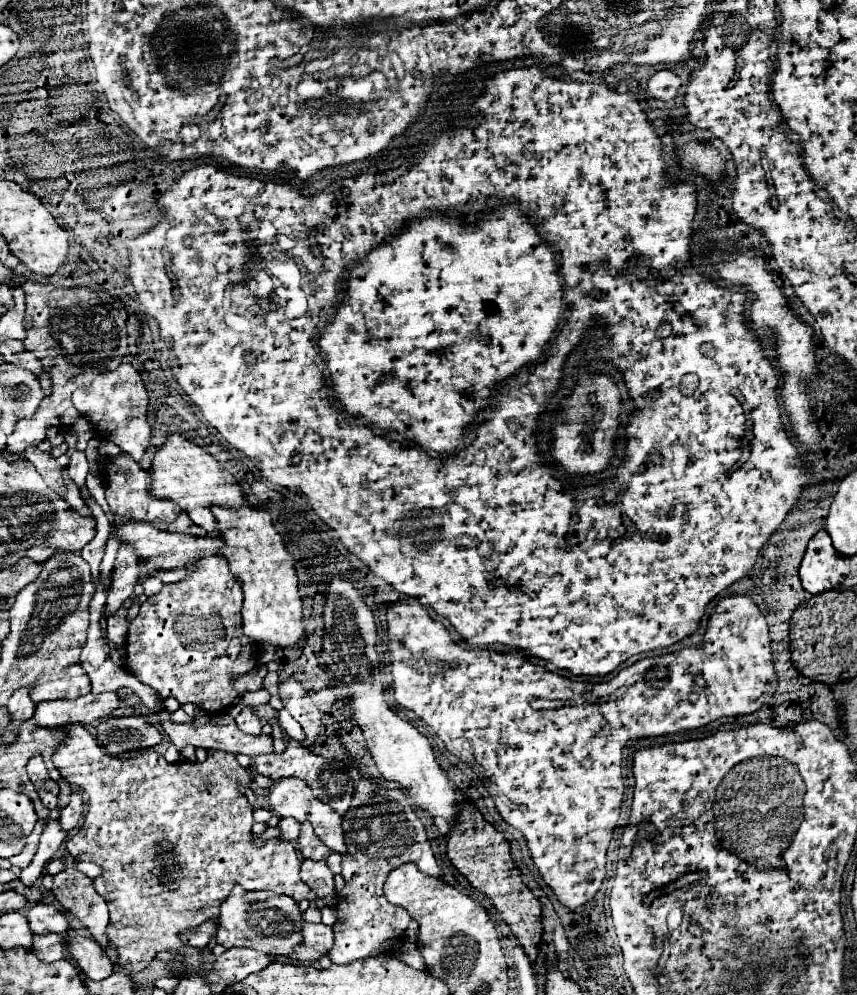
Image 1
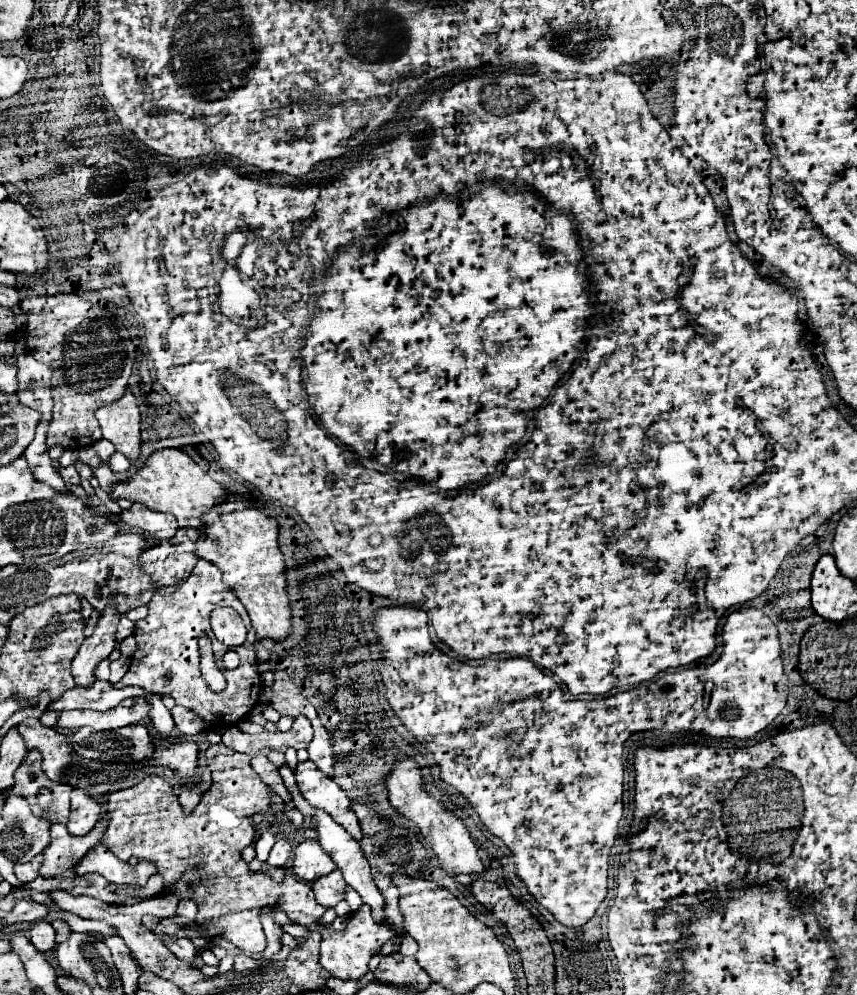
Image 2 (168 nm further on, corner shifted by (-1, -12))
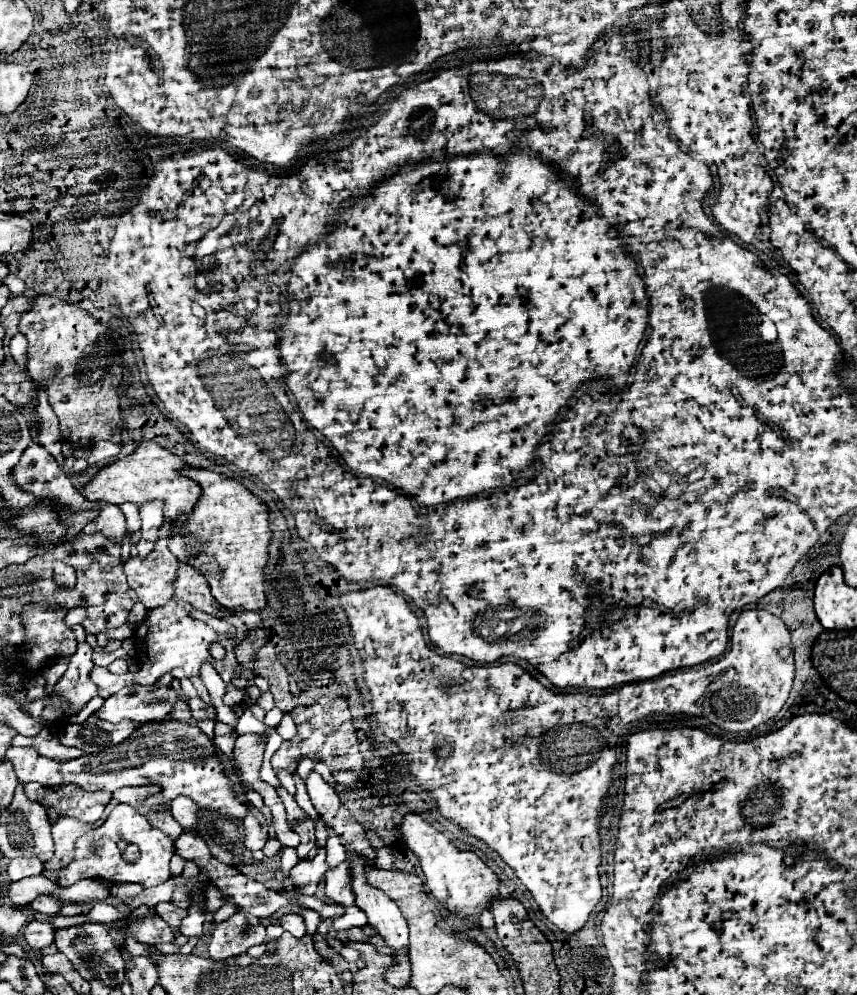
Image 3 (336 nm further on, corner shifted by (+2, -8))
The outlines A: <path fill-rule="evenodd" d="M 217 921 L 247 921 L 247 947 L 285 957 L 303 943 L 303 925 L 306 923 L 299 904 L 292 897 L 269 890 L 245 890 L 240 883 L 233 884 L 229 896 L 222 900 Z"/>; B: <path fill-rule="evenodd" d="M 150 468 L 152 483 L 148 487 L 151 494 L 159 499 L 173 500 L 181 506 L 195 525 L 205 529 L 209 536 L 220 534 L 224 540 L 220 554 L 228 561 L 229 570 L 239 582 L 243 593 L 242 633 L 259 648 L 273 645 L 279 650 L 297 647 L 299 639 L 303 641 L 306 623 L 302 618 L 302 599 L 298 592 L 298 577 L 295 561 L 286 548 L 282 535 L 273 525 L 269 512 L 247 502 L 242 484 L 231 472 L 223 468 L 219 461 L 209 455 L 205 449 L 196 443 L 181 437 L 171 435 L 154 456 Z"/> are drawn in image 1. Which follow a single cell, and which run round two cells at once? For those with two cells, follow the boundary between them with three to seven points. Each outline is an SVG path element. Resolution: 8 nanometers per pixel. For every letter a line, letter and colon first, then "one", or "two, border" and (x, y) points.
A: one
B: two, border (246, 500), (243, 504), (234, 508), (215, 506), (211, 510), (217, 522), (218, 533)

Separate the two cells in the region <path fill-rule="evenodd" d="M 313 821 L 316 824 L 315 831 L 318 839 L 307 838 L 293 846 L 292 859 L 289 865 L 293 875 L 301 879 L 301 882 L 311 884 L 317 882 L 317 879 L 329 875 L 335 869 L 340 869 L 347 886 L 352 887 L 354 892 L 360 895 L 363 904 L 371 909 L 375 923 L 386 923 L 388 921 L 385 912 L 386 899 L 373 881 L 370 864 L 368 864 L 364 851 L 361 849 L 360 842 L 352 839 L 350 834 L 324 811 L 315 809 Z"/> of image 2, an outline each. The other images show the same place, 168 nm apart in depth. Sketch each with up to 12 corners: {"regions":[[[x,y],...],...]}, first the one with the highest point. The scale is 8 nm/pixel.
{"regions":[[[315,809],[318,843],[347,886],[386,923],[386,899],[376,887],[360,842]],[[314,839],[293,846],[290,870],[317,882],[337,869]]]}

